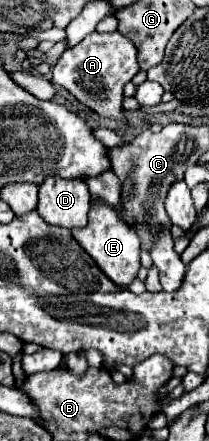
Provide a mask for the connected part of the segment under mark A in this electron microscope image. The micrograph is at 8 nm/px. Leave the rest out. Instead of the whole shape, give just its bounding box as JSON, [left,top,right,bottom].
[52,33,140,119]

